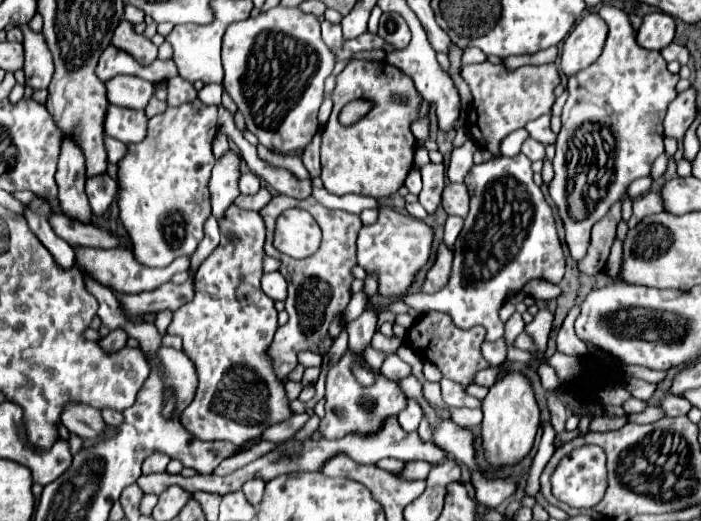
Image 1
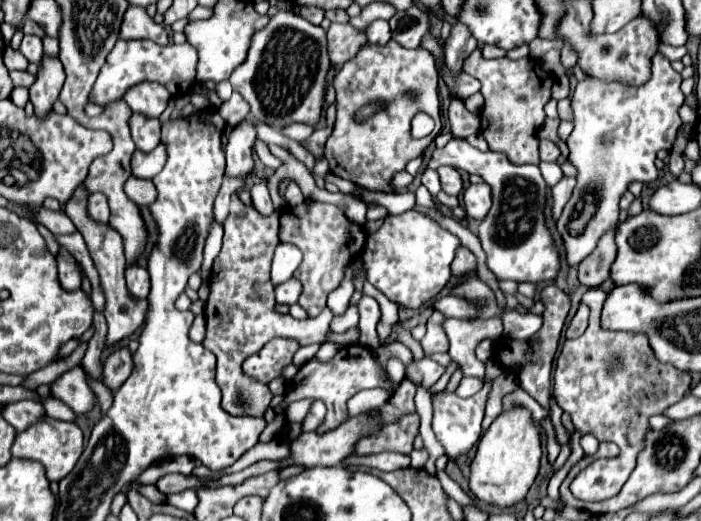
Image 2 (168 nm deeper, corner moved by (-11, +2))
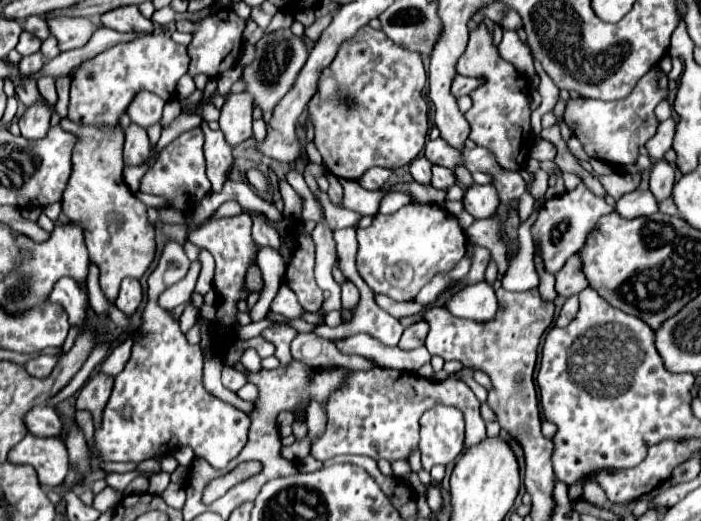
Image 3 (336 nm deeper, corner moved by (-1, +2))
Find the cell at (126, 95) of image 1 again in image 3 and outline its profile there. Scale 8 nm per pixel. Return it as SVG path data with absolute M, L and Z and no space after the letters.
M140 92L136 96L136 100L130 104L128 116L134 124L148 128L148 126L160 122L162 108L164 108L164 100L160 96L154 96L152 92Z

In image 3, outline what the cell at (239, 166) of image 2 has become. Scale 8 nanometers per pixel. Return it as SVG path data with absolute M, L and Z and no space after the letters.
M250 92L228 94L220 110L220 130L224 132L230 146L238 146L252 136L252 110L254 98Z

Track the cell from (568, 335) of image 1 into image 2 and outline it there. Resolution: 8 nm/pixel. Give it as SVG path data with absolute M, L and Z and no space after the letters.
M580 304L576 316L572 318L572 322L570 322L568 330L566 330L566 338L570 338L570 340L572 338L578 338L586 330L586 326L588 326L588 314L590 314L588 306L586 304Z

